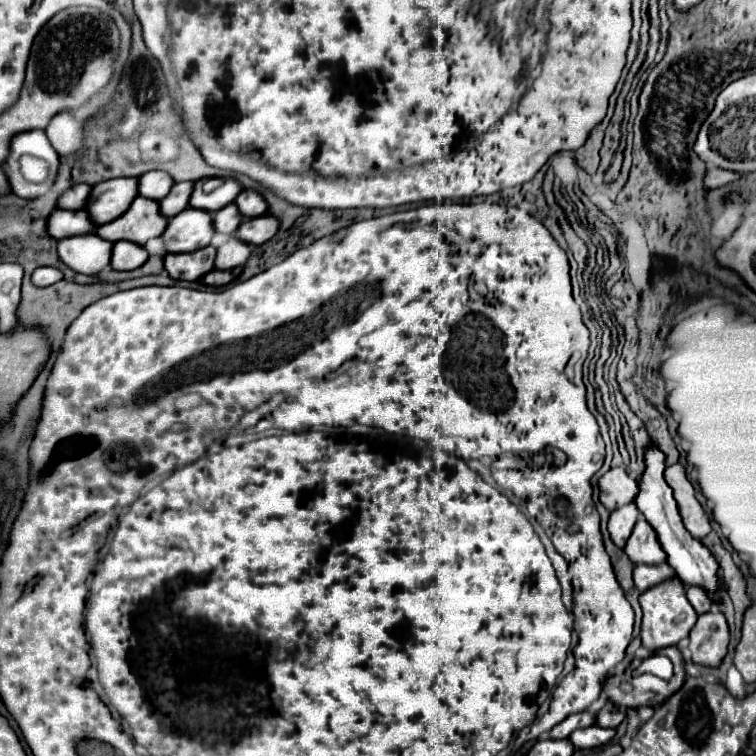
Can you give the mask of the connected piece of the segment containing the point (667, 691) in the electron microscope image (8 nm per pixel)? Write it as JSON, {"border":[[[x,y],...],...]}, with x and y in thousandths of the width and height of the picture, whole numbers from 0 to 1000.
{"border":[[[884,856],[884,872],[894,874],[894,885],[886,901],[878,901],[865,893],[836,893],[833,888],[823,893],[804,896],[799,914],[804,925],[815,933],[825,935],[849,935],[849,933],[876,933],[884,922],[889,922],[907,901],[905,872],[897,856]]]}

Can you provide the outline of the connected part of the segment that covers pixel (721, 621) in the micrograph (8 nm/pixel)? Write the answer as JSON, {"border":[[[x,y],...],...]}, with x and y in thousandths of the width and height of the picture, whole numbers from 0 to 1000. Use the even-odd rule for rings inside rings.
{"border":[[[937,808],[923,816],[918,832],[913,835],[913,864],[921,880],[952,882],[963,864],[966,832],[955,808]]]}

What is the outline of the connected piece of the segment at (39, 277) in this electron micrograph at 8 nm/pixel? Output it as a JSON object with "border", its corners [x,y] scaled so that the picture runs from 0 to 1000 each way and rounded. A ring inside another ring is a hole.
{"border":[[[50,353],[45,361],[42,361],[42,374],[48,380],[63,380],[63,377],[71,377],[82,369],[82,358],[74,356],[74,353]]]}

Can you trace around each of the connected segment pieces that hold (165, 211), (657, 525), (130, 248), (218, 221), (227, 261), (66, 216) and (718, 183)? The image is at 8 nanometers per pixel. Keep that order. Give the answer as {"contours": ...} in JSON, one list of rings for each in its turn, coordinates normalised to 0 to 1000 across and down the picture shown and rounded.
{"contours":[[[[230,242],[228,253],[217,261],[217,266],[212,263],[212,282],[217,287],[228,287],[235,284],[235,279],[249,274],[249,258],[254,255],[254,242]]],[[[862,586],[852,594],[852,615],[854,615],[854,620],[852,620],[849,631],[844,634],[847,649],[844,649],[841,660],[839,660],[841,671],[847,673],[852,687],[868,702],[870,716],[873,716],[878,731],[881,731],[881,742],[892,753],[892,758],[899,763],[899,769],[905,774],[921,774],[921,776],[931,779],[942,798],[952,798],[955,761],[950,758],[950,742],[944,739],[942,729],[937,729],[934,721],[929,721],[923,713],[918,713],[907,702],[907,697],[902,694],[894,663],[889,657],[889,647],[884,644],[884,639],[878,636],[878,628],[876,628],[878,626],[878,599]]],[[[151,321],[146,353],[153,358],[175,358],[183,356],[196,343],[196,332],[180,321]]],[[[310,269],[288,276],[283,282],[283,312],[279,319],[279,324],[286,329],[292,325],[299,317],[308,312],[312,300],[317,298],[320,292],[320,284],[315,282],[315,276],[310,274]]],[[[307,313],[302,321],[291,327],[291,335],[286,337],[286,345],[283,345],[283,356],[302,358],[302,356],[317,353],[325,348],[328,337],[331,337],[331,327],[325,321],[315,321],[315,316]]],[[[74,274],[63,284],[63,311],[71,316],[85,316],[95,311],[108,311],[108,308],[122,308],[127,300],[122,298],[116,282],[111,276],[103,279],[87,279]]],[[[937,221],[934,231],[931,231],[931,245],[937,250],[947,250],[947,247],[955,247],[955,245],[971,239],[971,237],[976,237],[976,231],[966,229],[966,226],[952,226],[950,221]]]]}

